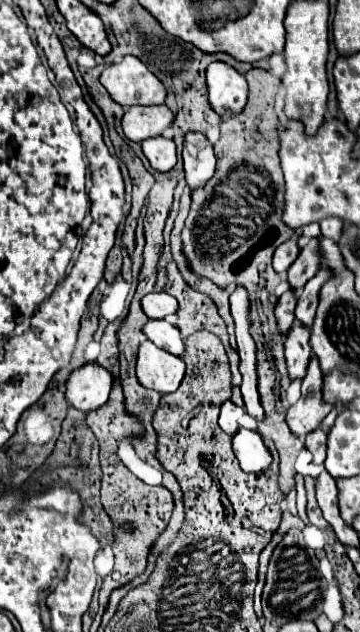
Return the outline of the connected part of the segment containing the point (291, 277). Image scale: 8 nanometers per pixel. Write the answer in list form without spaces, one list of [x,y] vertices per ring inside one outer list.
[[[310,241],[294,261],[294,265],[288,269],[288,283],[290,289],[302,289],[306,281],[312,281],[312,289],[320,289],[320,285],[328,279],[328,271],[318,271],[320,269],[320,251],[318,251],[318,241]]]

